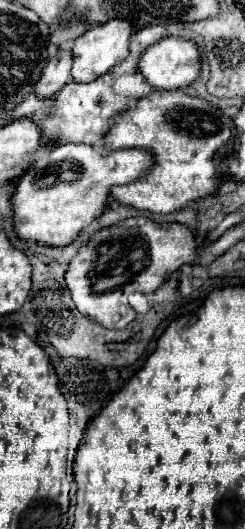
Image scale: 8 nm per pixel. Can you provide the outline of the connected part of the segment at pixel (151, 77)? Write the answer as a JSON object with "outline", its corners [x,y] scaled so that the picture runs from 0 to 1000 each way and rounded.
{"outline":[[[661,72],[653,79],[596,91],[563,117],[563,132],[588,140],[596,155],[637,170],[743,170],[767,166],[816,144],[816,98],[792,76],[759,72]]]}

